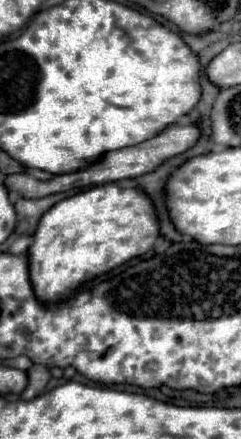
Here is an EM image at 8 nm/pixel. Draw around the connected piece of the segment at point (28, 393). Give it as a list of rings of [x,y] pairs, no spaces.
[[[33,364],[28,370],[28,376],[28,387],[20,396],[23,400],[31,400],[41,394],[51,378],[49,369],[41,364]]]

